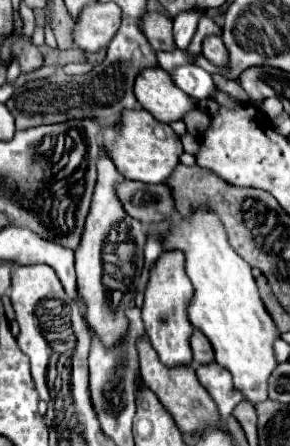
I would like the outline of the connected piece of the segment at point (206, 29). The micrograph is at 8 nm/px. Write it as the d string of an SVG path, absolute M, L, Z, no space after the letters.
M201 17L199 27L197 27L197 33L195 33L193 39L191 39L189 53L191 53L191 55L197 55L197 51L201 51L201 43L203 43L203 39L205 39L207 35L221 35L221 33L223 33L221 27L219 27L213 19L209 19L209 17Z

